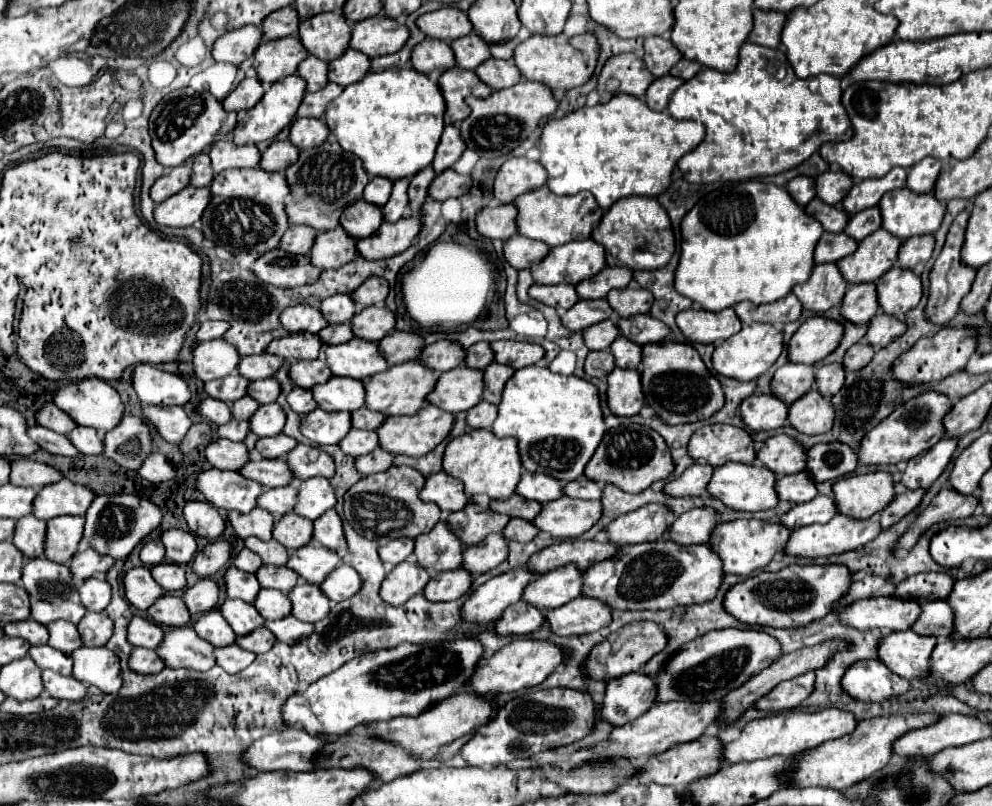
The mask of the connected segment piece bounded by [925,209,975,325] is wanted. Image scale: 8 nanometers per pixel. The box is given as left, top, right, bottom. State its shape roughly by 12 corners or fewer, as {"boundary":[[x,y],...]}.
{"boundary":[[961,211],[929,273],[927,319],[947,325],[971,289],[975,269],[959,251],[969,211]]}

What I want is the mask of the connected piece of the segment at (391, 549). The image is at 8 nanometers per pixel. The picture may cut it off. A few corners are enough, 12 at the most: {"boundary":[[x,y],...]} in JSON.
{"boundary":[[395,539],[379,547],[383,563],[401,563],[411,557],[413,539]]}

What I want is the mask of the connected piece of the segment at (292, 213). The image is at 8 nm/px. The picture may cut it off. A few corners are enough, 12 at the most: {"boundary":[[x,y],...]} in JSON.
{"boundary":[[327,137],[285,169],[291,225],[329,231],[369,183]]}

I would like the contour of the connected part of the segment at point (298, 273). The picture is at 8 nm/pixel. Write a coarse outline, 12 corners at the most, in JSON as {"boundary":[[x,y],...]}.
{"boundary":[[263,253],[249,269],[259,281],[285,289],[321,275],[305,255]]}

